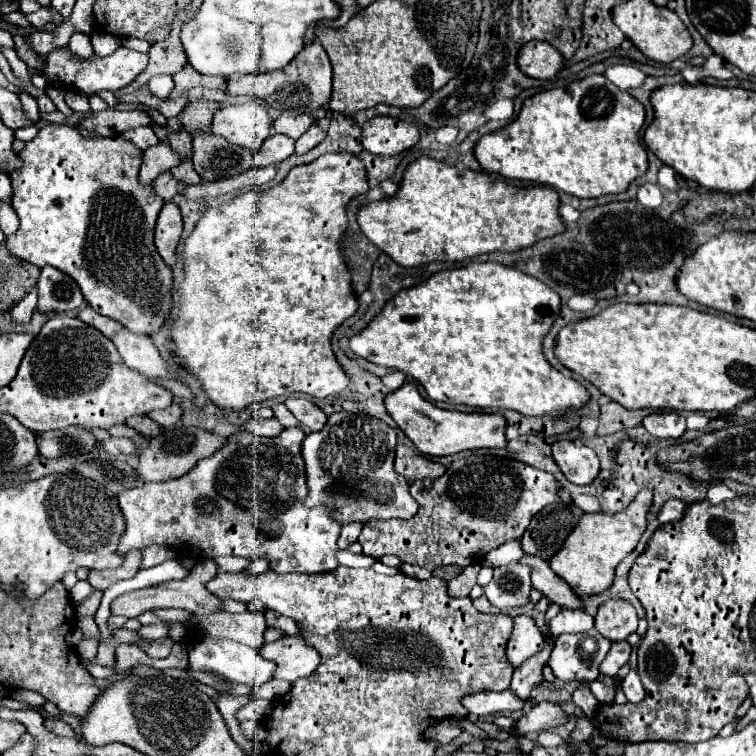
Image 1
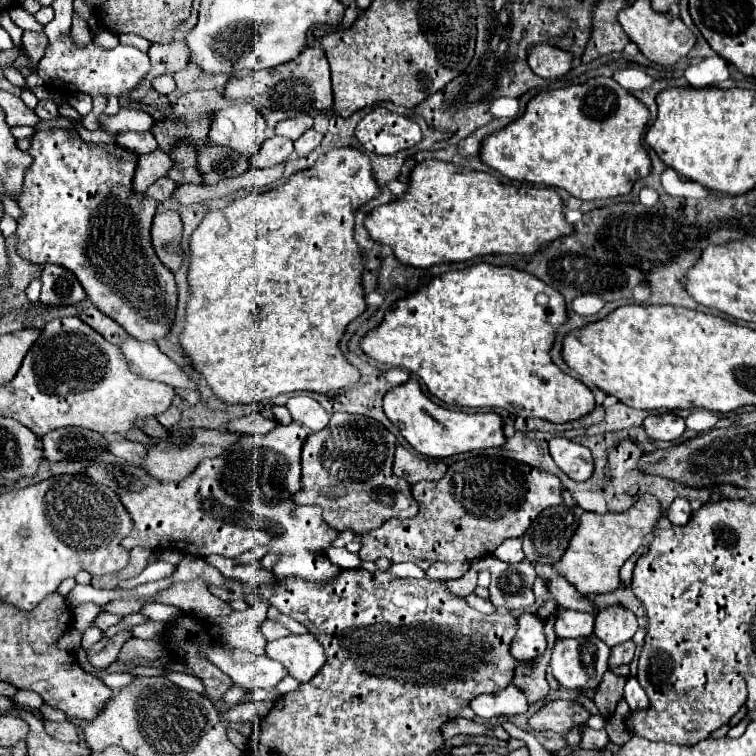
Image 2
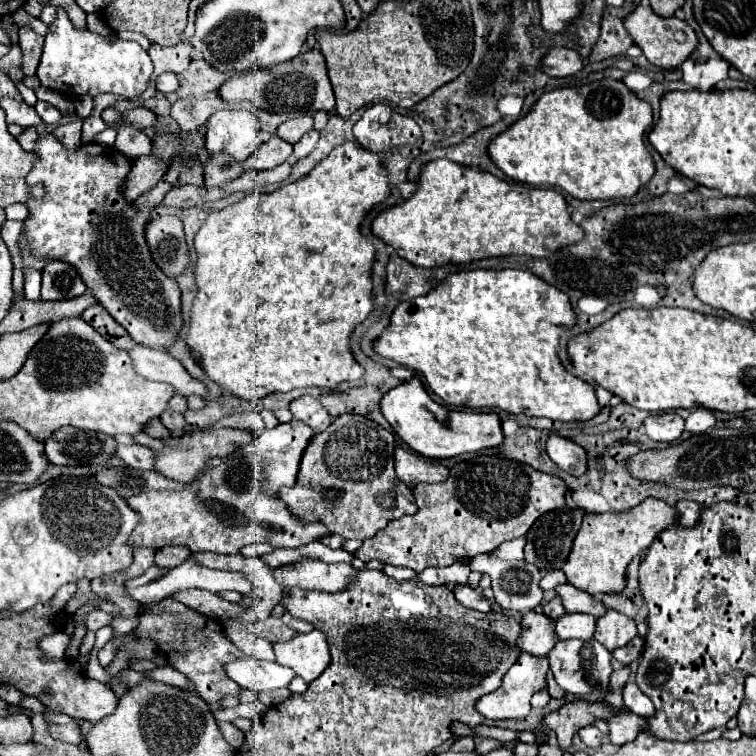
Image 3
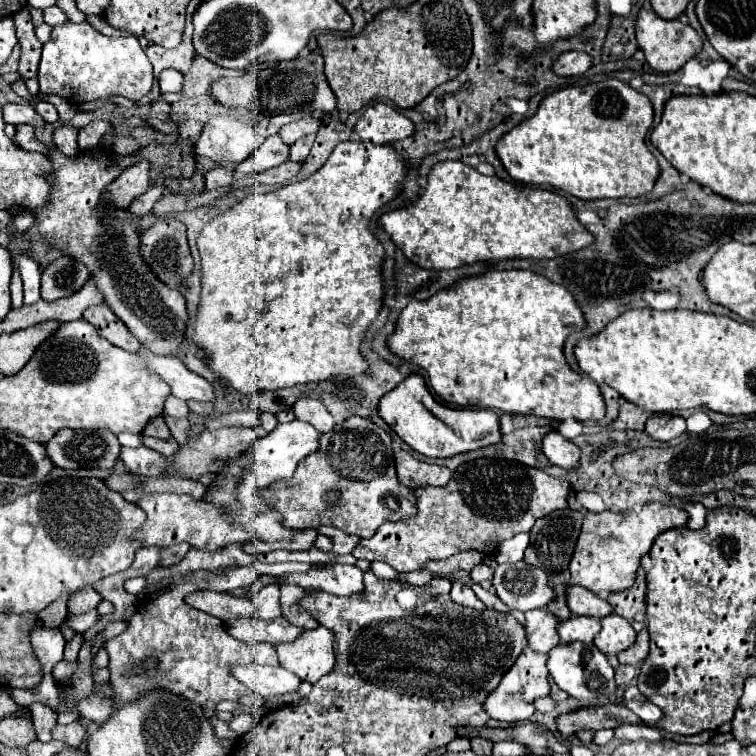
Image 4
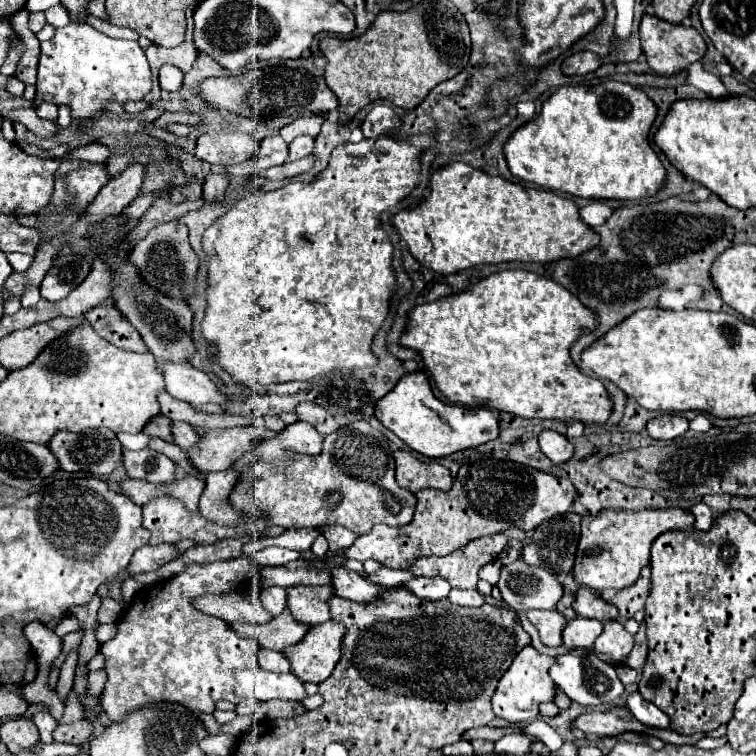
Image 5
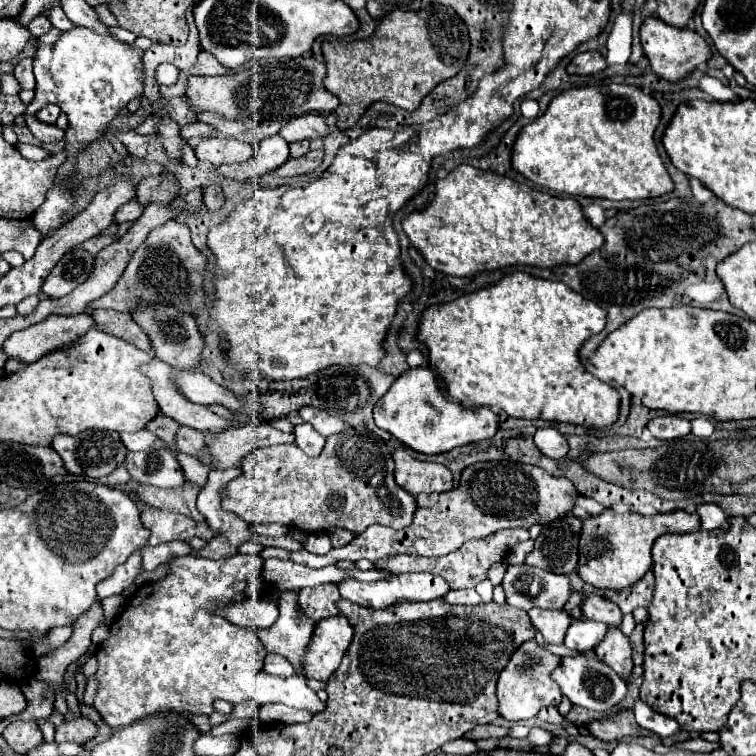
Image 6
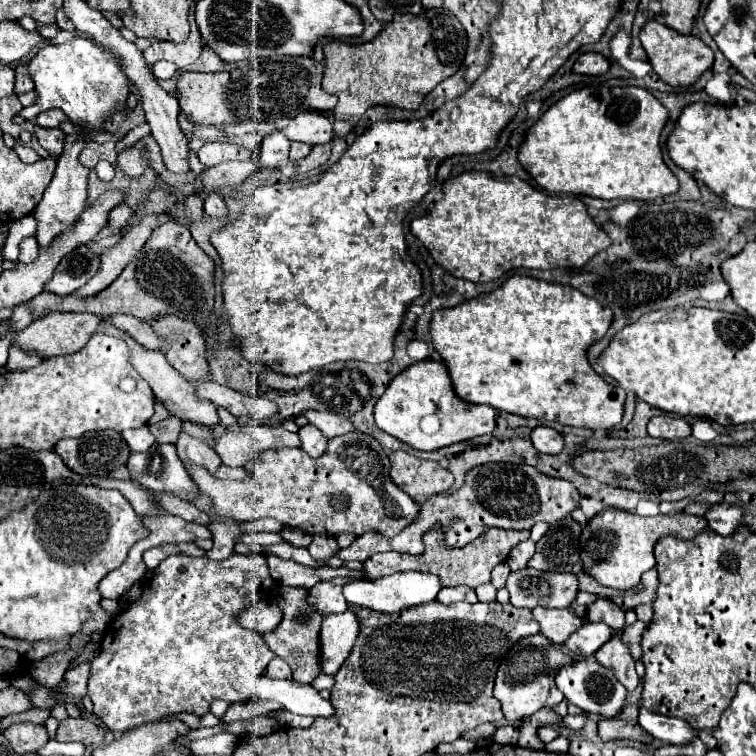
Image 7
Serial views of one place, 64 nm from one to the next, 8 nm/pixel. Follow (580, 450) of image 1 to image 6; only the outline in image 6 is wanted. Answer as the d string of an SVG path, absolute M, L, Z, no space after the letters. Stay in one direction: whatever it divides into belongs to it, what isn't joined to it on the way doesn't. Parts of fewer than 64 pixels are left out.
M538 428L534 434L534 444L544 456L554 460L564 458L568 452L568 442L556 428Z

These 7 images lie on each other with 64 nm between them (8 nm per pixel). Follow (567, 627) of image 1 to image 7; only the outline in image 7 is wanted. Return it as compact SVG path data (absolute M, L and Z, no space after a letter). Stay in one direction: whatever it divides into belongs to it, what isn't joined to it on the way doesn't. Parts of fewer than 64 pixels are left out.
M586 622L578 632L574 632L568 640L566 640L566 648L574 654L580 656L592 656L600 646L604 646L608 642L608 638L614 636L614 630L608 628L606 624L594 624L594 622Z

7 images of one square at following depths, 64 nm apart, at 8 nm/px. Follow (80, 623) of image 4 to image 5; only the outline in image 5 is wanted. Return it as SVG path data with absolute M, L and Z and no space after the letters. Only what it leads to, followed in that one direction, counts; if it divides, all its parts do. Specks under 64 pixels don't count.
M74 616L64 618L64 620L54 628L54 632L56 632L58 638L64 638L68 632L74 632L74 630L80 630L80 622L78 622Z

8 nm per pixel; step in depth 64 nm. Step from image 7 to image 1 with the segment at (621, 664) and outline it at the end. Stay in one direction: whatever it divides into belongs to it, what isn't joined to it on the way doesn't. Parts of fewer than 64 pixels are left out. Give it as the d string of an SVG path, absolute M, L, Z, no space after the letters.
M610 600L598 608L596 630L610 642L622 642L638 628L638 616L632 604L624 600Z

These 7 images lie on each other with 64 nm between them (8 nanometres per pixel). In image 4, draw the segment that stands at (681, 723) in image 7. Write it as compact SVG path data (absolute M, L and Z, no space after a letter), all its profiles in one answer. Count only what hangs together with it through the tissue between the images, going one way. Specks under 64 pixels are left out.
M634 684L628 686L628 690L624 692L624 706L628 706L638 718L642 718L648 724L660 722L664 716L664 712L658 706L654 706Z

